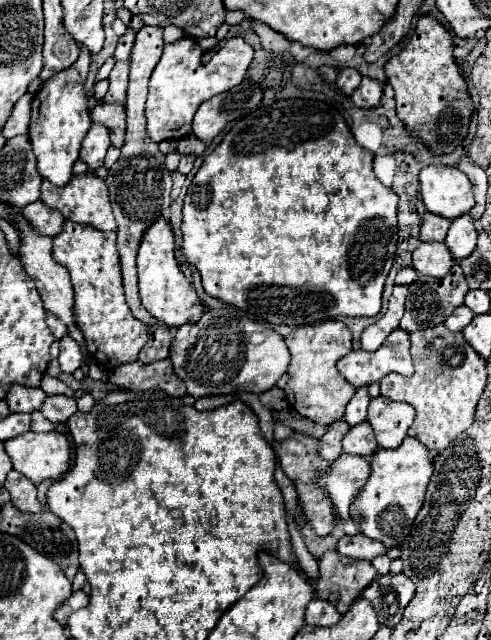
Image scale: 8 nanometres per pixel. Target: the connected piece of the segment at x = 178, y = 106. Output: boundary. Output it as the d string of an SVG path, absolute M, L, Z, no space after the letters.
M182 38L174 44L164 46L164 54L152 72L150 78L150 94L146 102L146 118L148 118L148 134L152 142L162 142L162 140L180 140L190 134L192 128L192 118L198 110L198 106L216 96L222 94L234 86L238 86L246 70L252 62L254 50L248 46L242 38L230 38L218 52L216 60L210 60L210 64L202 64L202 50L196 44L194 38Z

